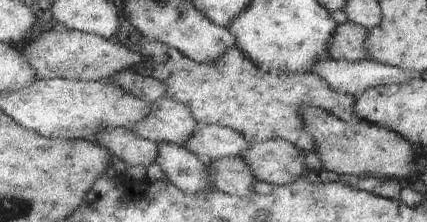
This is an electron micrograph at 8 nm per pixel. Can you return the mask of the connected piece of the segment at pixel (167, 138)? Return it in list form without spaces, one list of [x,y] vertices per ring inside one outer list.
[[[161,97],[150,104],[150,116],[130,130],[141,138],[160,143],[185,144],[199,125],[189,107],[175,99]]]

